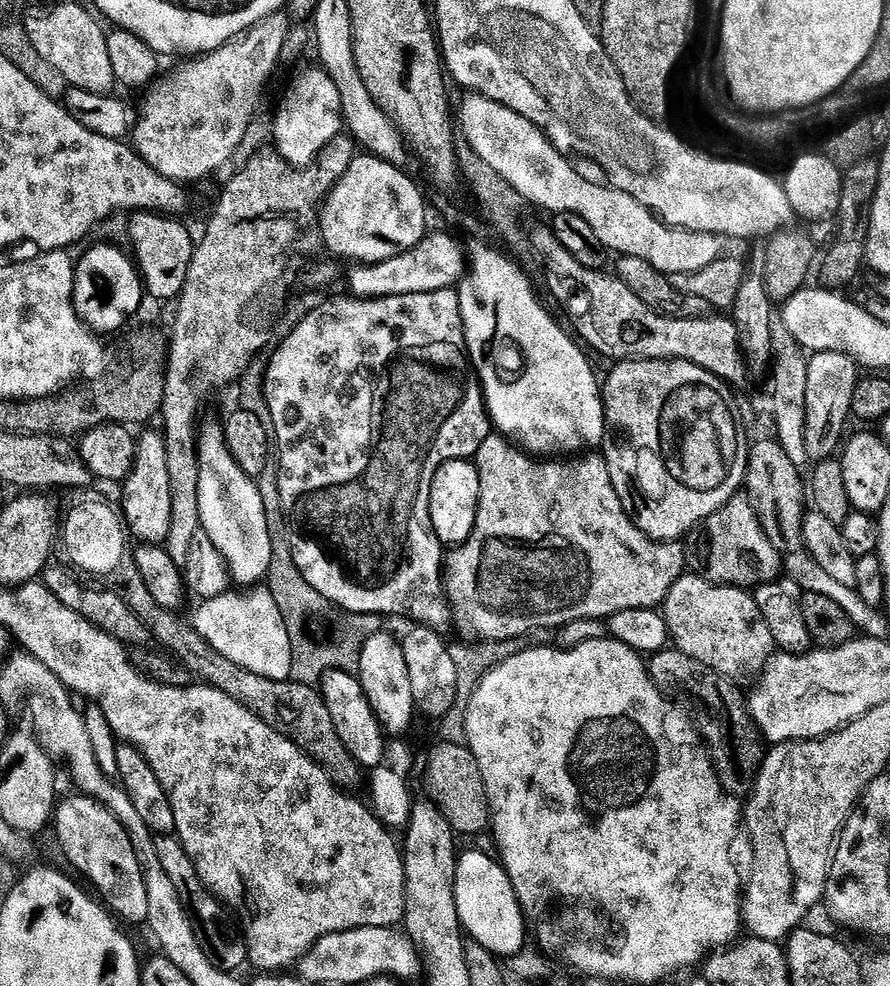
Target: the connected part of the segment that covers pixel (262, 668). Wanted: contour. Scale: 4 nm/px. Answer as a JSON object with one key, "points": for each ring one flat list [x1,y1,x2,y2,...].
{"points":[[224,596,203,601,199,606,200,613,194,619,194,627,230,662,250,670,267,680,286,680,290,677,290,638,286,634,286,626,282,622,282,614,278,614,278,606,271,602,264,604,248,604,236,612,236,604]]}

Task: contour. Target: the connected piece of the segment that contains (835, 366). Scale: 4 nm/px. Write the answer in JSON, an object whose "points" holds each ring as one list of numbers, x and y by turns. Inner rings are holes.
{"points":[[813,352,808,356,806,454,809,461,826,460,837,455,842,444,840,435,844,432,844,423,852,416,854,386,861,376,856,361,845,352]]}

